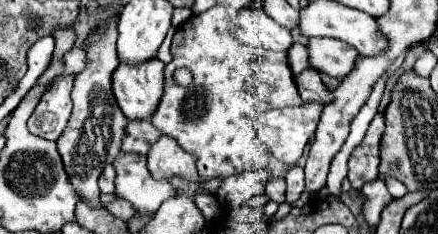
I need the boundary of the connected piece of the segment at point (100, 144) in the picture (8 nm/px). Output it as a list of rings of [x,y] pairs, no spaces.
[[[117,22],[109,26],[109,34],[93,46],[93,62],[89,62],[89,70],[75,78],[75,86],[71,92],[73,98],[73,116],[69,120],[69,126],[65,128],[65,134],[57,140],[57,150],[63,158],[65,172],[69,174],[69,180],[73,188],[87,200],[87,204],[95,210],[99,206],[99,186],[97,180],[107,164],[115,160],[115,156],[121,152],[121,142],[125,138],[125,126],[127,118],[121,114],[121,108],[117,106],[117,100],[113,96],[111,88],[111,76],[119,66],[119,58],[115,52],[115,40],[117,40]]]

